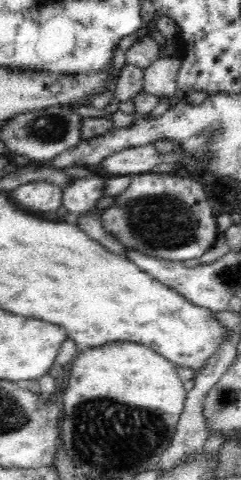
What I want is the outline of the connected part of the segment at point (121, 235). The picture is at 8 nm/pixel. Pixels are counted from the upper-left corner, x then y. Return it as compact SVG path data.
M143 173L131 176L131 183L127 189L116 196L113 205L100 214L104 229L124 247L133 247L147 256L159 259L182 262L189 258L203 256L219 236L216 215L207 201L203 186L190 173Z

